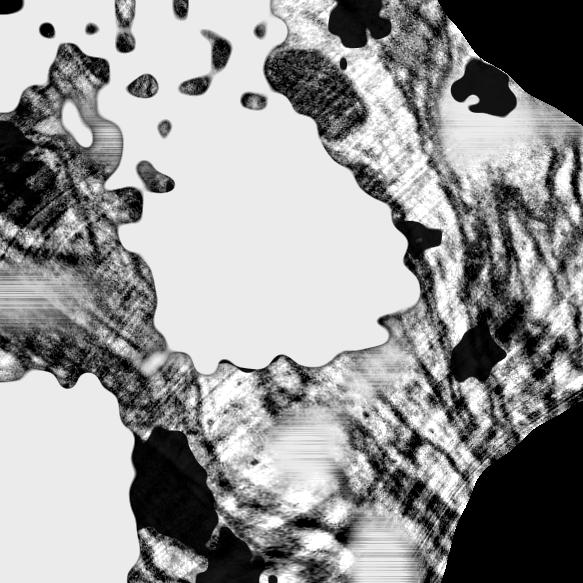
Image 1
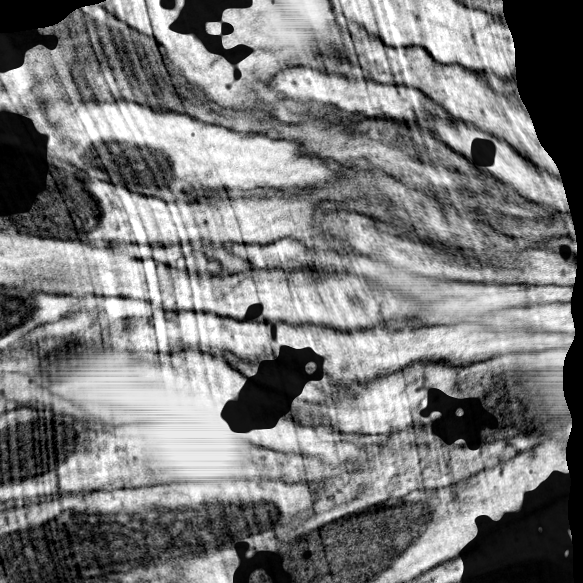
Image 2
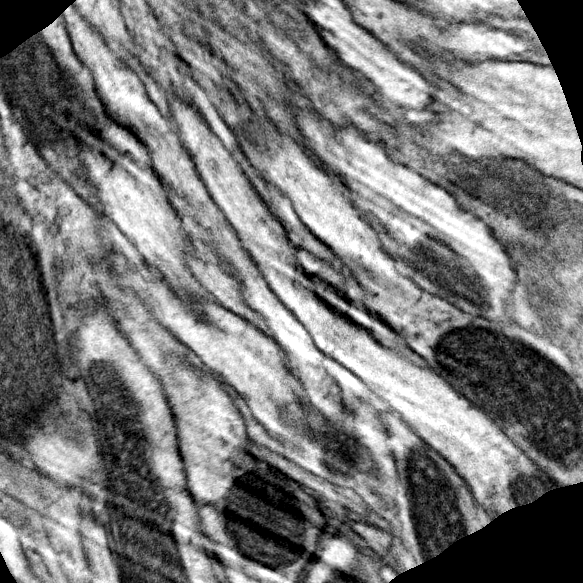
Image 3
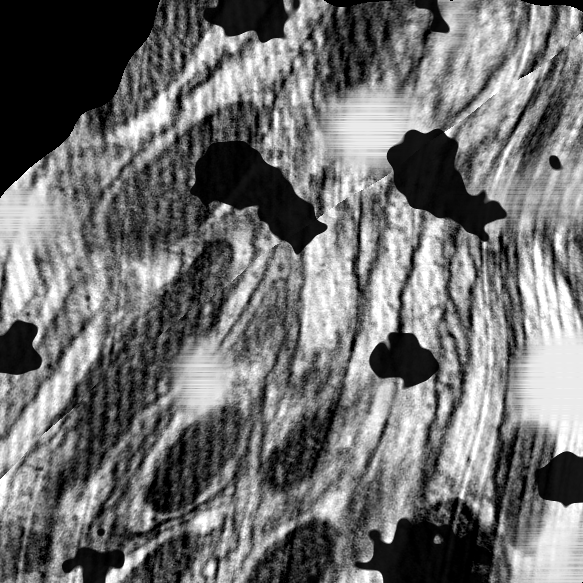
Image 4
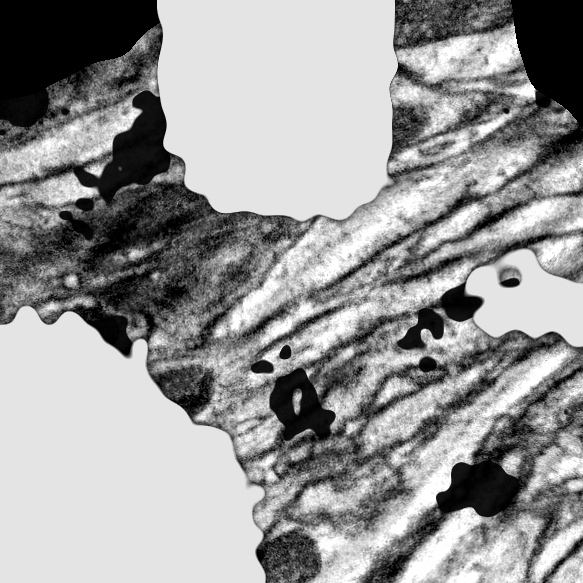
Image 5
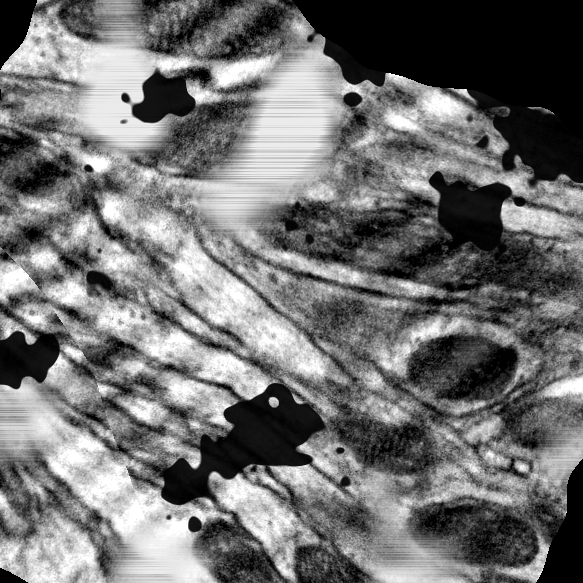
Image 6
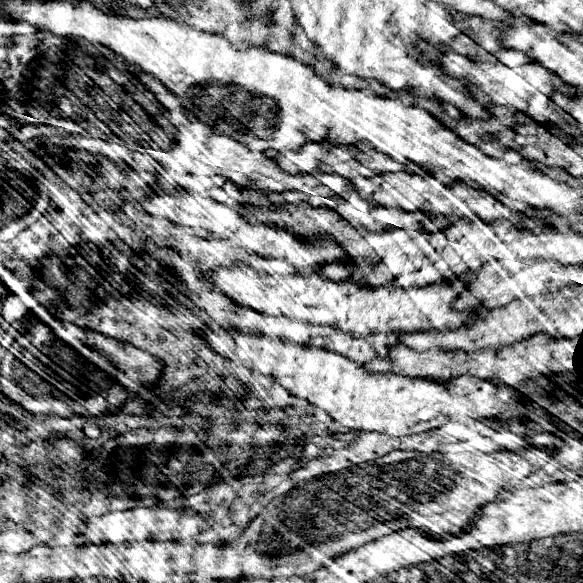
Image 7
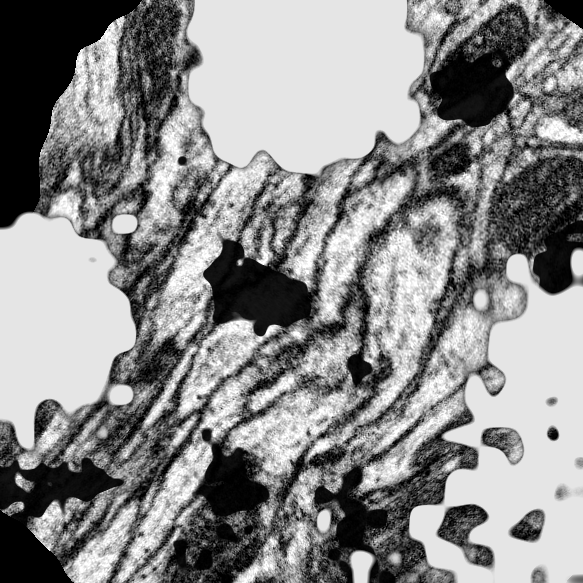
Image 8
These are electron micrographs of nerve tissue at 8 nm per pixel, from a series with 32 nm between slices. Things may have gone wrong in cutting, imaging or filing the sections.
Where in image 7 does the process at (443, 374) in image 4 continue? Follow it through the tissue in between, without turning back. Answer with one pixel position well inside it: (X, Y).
(254, 199)

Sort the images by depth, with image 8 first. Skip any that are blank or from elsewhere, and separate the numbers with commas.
8, 3, 2, 4, 6, 1, 7, 5

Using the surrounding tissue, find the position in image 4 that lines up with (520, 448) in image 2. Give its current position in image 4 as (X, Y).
(315, 34)

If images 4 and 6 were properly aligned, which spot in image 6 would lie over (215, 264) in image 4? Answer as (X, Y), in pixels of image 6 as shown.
(275, 224)

